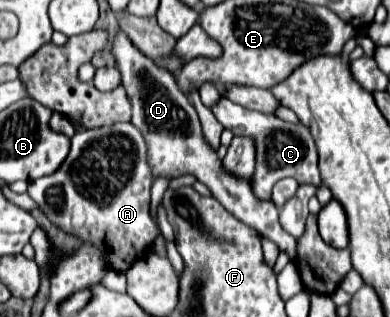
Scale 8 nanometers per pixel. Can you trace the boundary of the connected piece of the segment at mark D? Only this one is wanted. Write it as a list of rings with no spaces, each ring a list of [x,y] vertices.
[[[119,32],[115,38],[113,54],[117,60],[117,68],[121,72],[121,78],[123,78],[123,86],[133,104],[133,120],[131,122],[145,136],[147,154],[149,154],[149,162],[151,162],[155,178],[163,176],[163,174],[167,174],[171,178],[177,178],[181,174],[195,174],[201,182],[205,182],[209,186],[213,196],[237,220],[255,228],[259,232],[259,236],[275,242],[279,246],[279,250],[287,252],[287,256],[295,264],[295,242],[297,240],[281,228],[281,224],[277,220],[277,206],[271,200],[269,202],[257,200],[251,190],[249,180],[233,178],[231,174],[227,174],[223,170],[221,160],[217,158],[215,150],[211,146],[207,146],[207,142],[203,140],[197,112],[195,112],[193,104],[189,102],[189,98],[179,90],[175,76],[163,68],[157,68],[153,64],[153,60],[147,58],[145,54],[141,54],[123,32]]]

